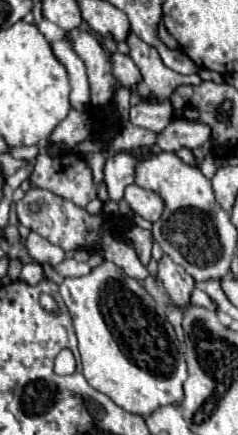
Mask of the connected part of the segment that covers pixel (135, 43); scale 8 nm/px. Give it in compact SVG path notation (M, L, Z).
M130 34L128 38L130 58L142 72L142 84L136 86L136 92L146 100L148 94L154 94L156 102L166 100L182 84L198 84L198 76L182 76L164 66L156 48L150 48L138 36Z

